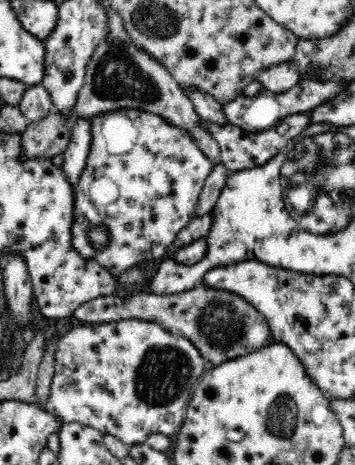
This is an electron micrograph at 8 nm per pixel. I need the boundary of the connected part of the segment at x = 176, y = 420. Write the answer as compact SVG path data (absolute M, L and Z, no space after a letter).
M124 319L111 321L110 323L83 324L74 323L57 342L57 351L55 353L55 372L51 382L51 395L45 404L45 410L62 419L65 424L77 422L82 426L90 426L99 430L103 435L110 435L120 440L120 442L130 445L142 444L147 436L164 434L174 435L183 423L186 407L190 396L194 392L199 379L204 374L204 359L200 356L198 349L190 340L183 336L174 336L166 332L159 324L142 319Z

